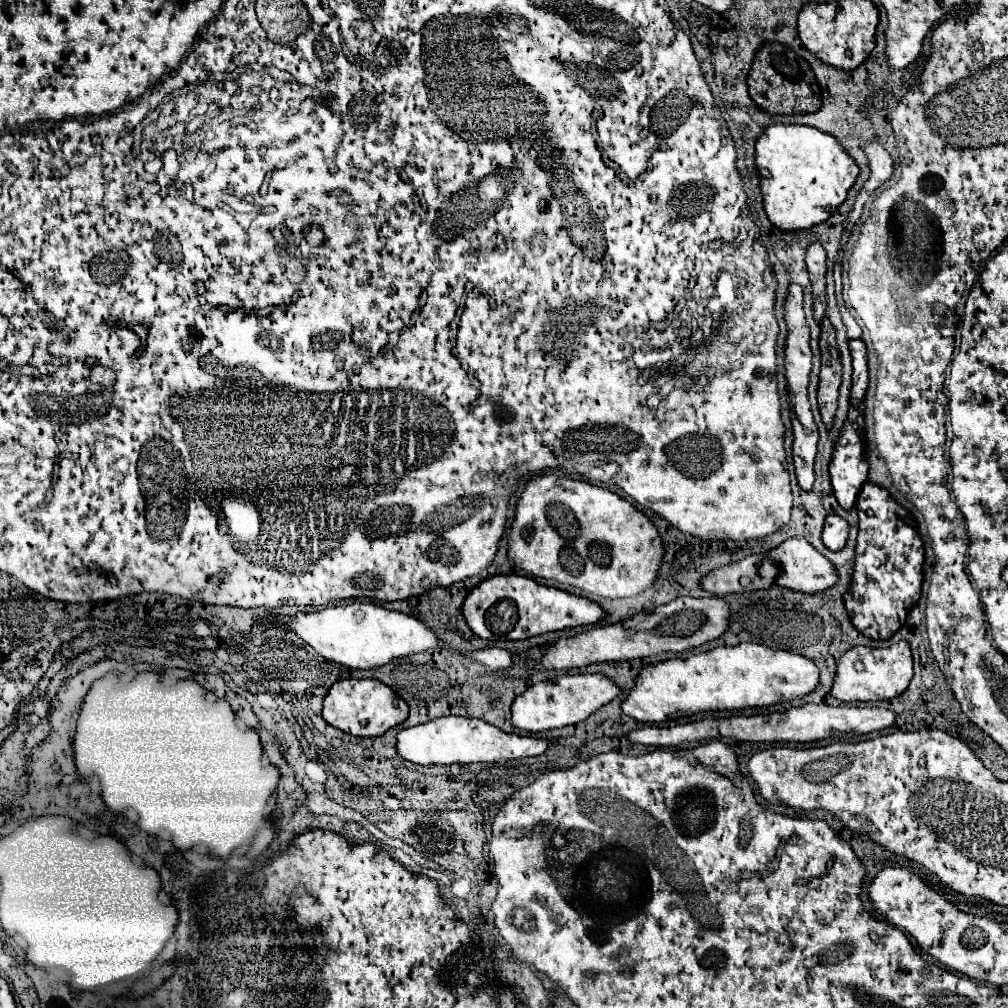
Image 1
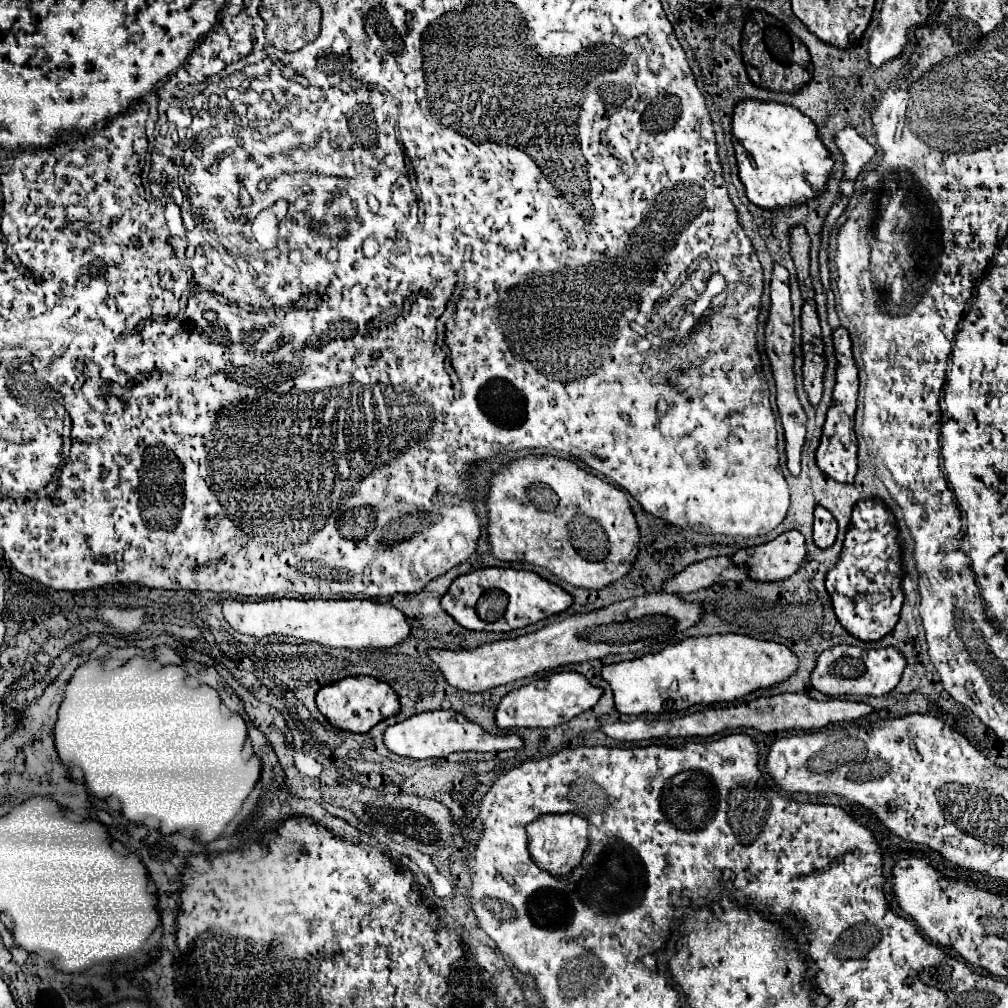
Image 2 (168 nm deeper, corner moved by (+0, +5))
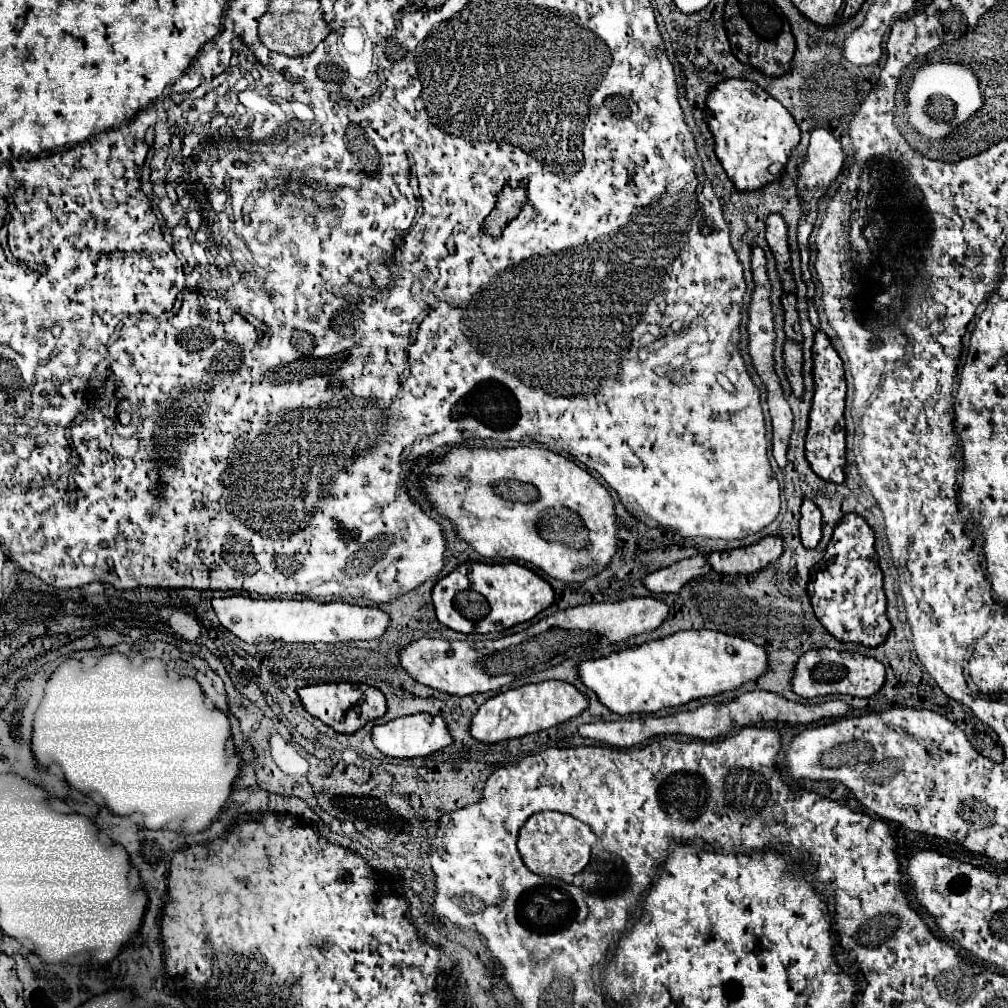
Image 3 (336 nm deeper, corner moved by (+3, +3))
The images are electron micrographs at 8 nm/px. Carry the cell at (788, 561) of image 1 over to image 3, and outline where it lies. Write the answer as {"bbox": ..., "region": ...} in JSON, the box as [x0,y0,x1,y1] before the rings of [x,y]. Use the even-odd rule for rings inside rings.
{"bbox":[705,536,783,574],"region":[[[765,536],[757,544],[725,552],[711,552],[705,558],[711,564],[711,568],[721,574],[751,574],[775,562],[781,556],[781,552],[783,552],[781,538]]]}

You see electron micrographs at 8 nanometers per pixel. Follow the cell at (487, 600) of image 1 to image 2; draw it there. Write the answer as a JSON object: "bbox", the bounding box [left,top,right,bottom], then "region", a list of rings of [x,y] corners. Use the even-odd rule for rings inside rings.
{"bbox":[442,568,574,632],"region":[[[480,568],[452,582],[448,594],[442,598],[442,608],[468,630],[510,632],[560,614],[568,610],[572,602],[574,598],[564,588],[534,572],[514,568]]]}

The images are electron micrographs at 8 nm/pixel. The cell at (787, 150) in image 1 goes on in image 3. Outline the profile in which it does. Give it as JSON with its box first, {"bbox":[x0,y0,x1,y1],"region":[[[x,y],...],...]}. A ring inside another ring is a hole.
{"bbox":[705,78,799,190],"region":[[[743,78],[725,80],[725,82],[719,82],[719,86],[713,86],[705,104],[707,104],[705,122],[715,140],[715,154],[719,158],[723,170],[727,172],[729,180],[735,184],[735,188],[737,190],[757,190],[757,188],[765,186],[767,182],[779,180],[791,150],[799,144],[799,128],[793,122],[791,114],[775,98],[771,98],[765,90],[761,90],[755,82],[749,82]]]}

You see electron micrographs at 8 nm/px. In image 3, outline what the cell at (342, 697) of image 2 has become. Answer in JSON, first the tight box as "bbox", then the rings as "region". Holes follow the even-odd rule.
{"bbox":[297,684,387,734],"region":[[[315,684],[315,686],[303,686],[297,688],[299,700],[303,704],[303,708],[319,718],[323,724],[331,726],[335,732],[339,734],[353,734],[355,730],[359,730],[361,726],[365,726],[369,720],[381,718],[387,710],[385,704],[385,696],[367,684]]]}

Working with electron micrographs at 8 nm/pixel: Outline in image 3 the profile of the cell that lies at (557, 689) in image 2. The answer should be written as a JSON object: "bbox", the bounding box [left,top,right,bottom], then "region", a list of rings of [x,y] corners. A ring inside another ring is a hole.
{"bbox":[469,680,587,744],"region":[[[547,680],[539,684],[525,684],[489,698],[477,714],[471,718],[469,732],[477,742],[495,744],[509,738],[521,738],[539,730],[547,730],[561,722],[567,722],[573,716],[579,716],[587,708],[587,696],[575,686],[559,680]]]}

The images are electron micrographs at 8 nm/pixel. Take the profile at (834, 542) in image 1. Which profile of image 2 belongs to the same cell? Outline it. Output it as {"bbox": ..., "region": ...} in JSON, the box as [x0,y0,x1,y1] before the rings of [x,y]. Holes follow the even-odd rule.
{"bbox":[814,506,838,548],"region":[[[822,506],[816,508],[814,512],[814,542],[818,548],[830,548],[836,540],[838,534],[838,524],[836,518]]]}

